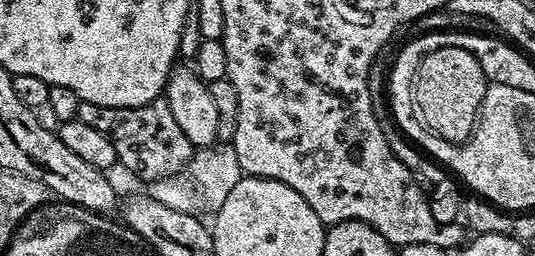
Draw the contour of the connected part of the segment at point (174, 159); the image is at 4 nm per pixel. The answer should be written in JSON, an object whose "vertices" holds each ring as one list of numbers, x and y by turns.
{"vertices":[[160,98,145,106,132,108,106,108,96,104,80,103,78,120,93,130,101,130,113,142,115,159,124,164,143,182,150,182,172,176,182,171,193,153,189,138,181,131,181,126,173,119,173,110,169,110,166,99]]}

